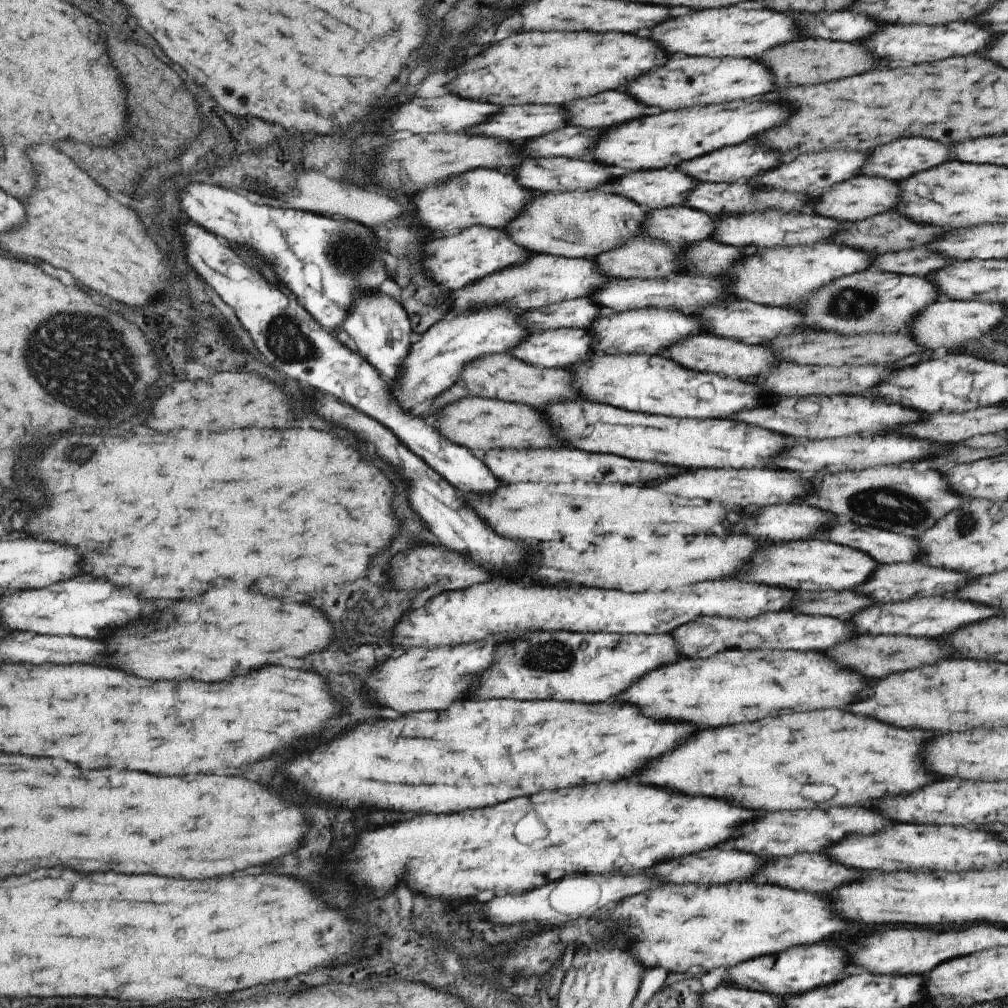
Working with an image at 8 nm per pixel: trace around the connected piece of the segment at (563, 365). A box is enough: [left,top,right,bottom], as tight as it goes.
[509,328,595,369]

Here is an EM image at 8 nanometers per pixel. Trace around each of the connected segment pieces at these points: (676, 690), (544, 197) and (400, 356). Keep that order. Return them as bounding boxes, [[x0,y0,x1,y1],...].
[[621,650,867,728],[504,189,646,258],[342,291,414,380]]

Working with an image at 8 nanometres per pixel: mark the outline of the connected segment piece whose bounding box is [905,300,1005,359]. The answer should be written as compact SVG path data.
M937 300L933 306L929 306L921 315L918 315L912 322L909 322L907 330L914 342L921 344L931 352L932 359L943 357L943 352L949 348L957 348L969 340L977 340L979 336L991 332L995 324L1005 318L1005 308L999 304L987 304L987 302L953 302L953 300Z

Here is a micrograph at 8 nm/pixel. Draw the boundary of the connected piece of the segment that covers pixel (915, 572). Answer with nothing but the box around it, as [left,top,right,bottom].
[857,562,969,602]

